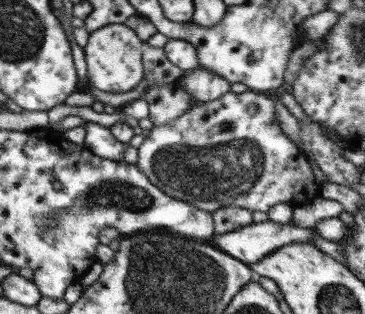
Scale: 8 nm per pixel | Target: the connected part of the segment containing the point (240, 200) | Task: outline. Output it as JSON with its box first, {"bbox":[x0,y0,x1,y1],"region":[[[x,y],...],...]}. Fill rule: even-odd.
{"bbox":[134,89,321,214],"region":[[[248,89],[239,94],[224,92],[213,100],[194,103],[174,122],[150,129],[150,133],[137,149],[138,159],[134,167],[165,195],[206,212],[234,206],[252,213],[266,214],[266,211],[277,203],[305,208],[319,198],[321,185],[315,181],[308,159],[280,130],[278,122],[275,121],[274,104],[261,92]],[[248,105],[256,107],[254,113],[248,113]]]}

